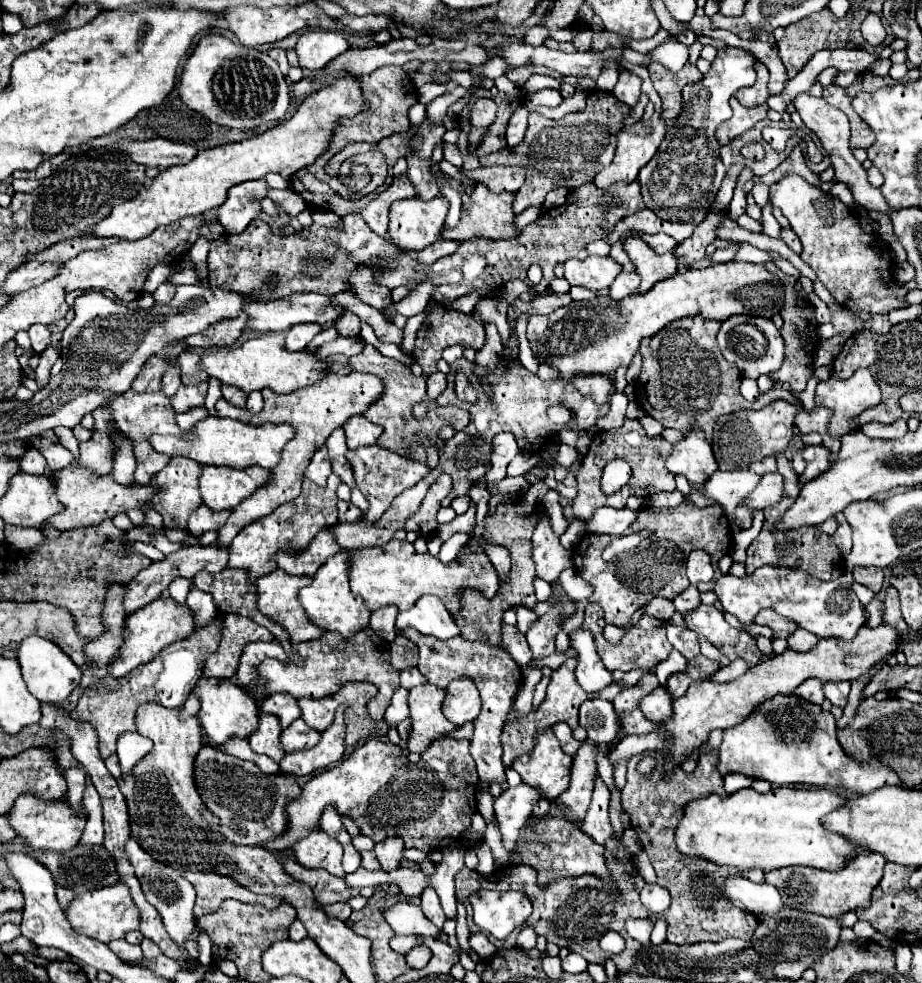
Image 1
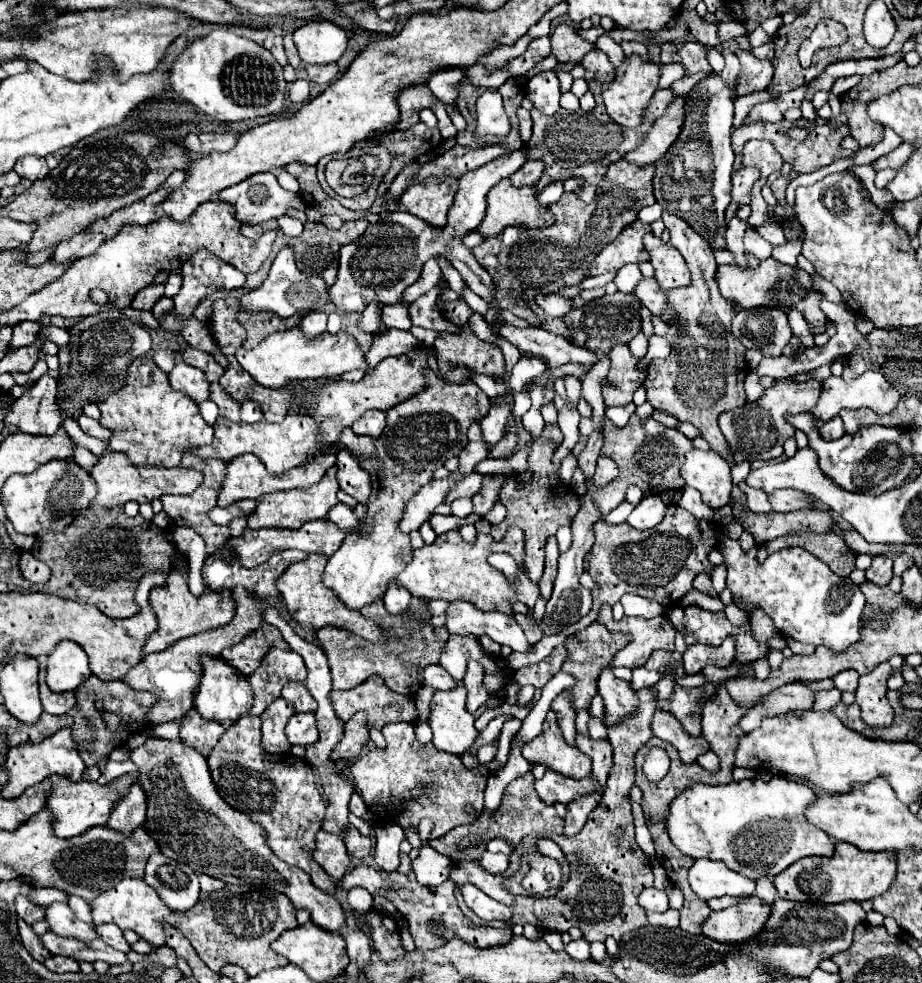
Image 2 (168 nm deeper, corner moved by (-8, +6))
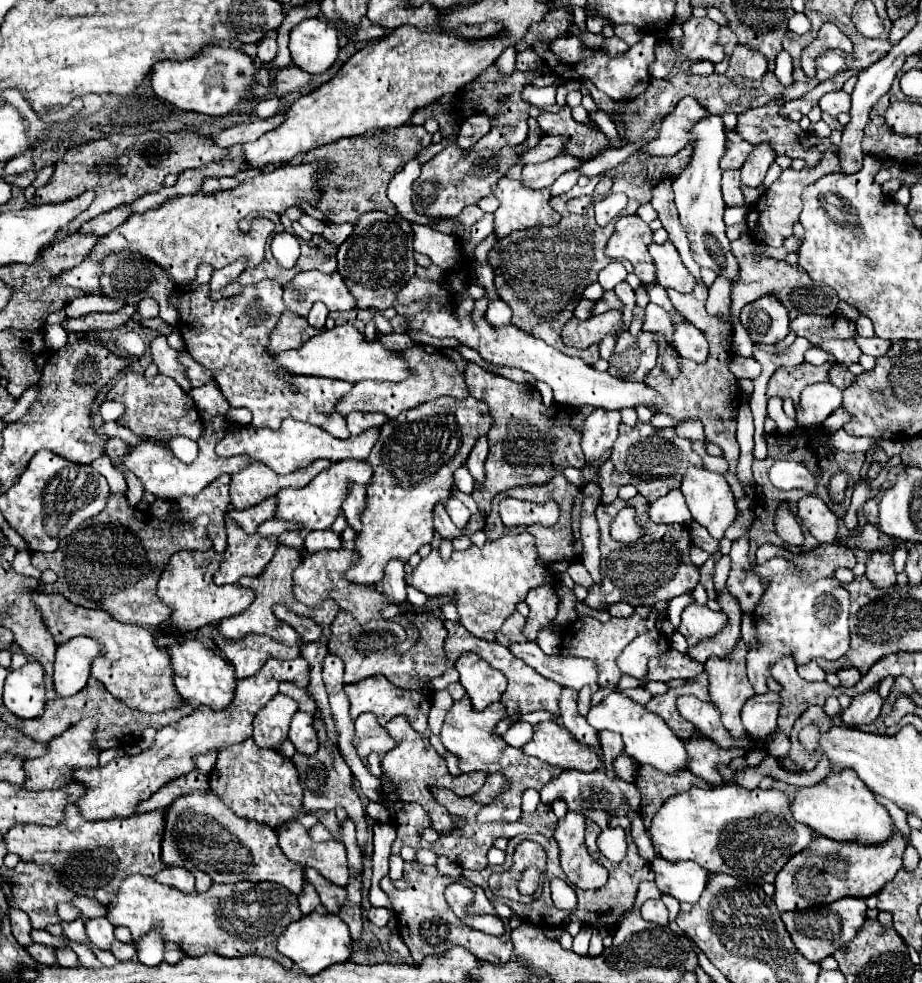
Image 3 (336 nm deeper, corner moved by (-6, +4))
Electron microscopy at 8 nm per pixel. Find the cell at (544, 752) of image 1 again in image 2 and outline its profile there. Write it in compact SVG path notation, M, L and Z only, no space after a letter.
M551 710L547 712L547 718L543 722L543 732L529 744L525 744L521 752L529 764L543 764L549 770L571 776L575 780L585 778L591 772L591 758L563 740L555 712Z

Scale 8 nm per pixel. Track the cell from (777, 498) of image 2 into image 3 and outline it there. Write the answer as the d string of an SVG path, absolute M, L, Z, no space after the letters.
M805 496L799 500L799 516L807 530L823 544L833 544L837 536L837 516L831 514L827 504L817 496Z

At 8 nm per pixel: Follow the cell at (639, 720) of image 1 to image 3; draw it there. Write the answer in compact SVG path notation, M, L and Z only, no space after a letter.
M695 736L689 740L683 740L683 744L685 744L687 754L689 754L689 770L695 776L701 776L711 786L727 784L723 780L723 776L719 774L719 766L721 764L727 766L733 758L745 754L745 750L741 750L741 748L723 750L721 746L717 746L715 742L711 742L705 736Z

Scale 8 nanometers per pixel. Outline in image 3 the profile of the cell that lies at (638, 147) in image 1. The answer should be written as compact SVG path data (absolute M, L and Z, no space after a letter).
M683 98L677 108L663 118L659 138L643 146L639 152L647 152L653 156L673 156L683 150L693 138L689 138L689 126L705 118L707 110L695 98Z

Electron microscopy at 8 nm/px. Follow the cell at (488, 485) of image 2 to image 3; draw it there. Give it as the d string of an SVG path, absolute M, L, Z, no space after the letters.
M473 362L467 368L469 370L465 370L465 382L469 394L477 400L483 400L495 418L495 424L487 434L489 454L485 460L485 484L481 490L473 492L479 512L489 514L491 500L499 492L505 492L519 484L541 486L549 482L553 474L561 474L567 466L585 466L585 454L581 452L579 444L579 430L575 430L571 424L571 418L575 414L573 408L557 406L557 402L545 408L535 386L505 380L503 376L491 374Z

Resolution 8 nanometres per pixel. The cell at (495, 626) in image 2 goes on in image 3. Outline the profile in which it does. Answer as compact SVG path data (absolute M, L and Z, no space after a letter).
M511 644L509 648L517 658L535 668L541 676L567 686L581 690L583 686L597 688L597 662L585 658L573 658L567 654L545 654L537 644Z

